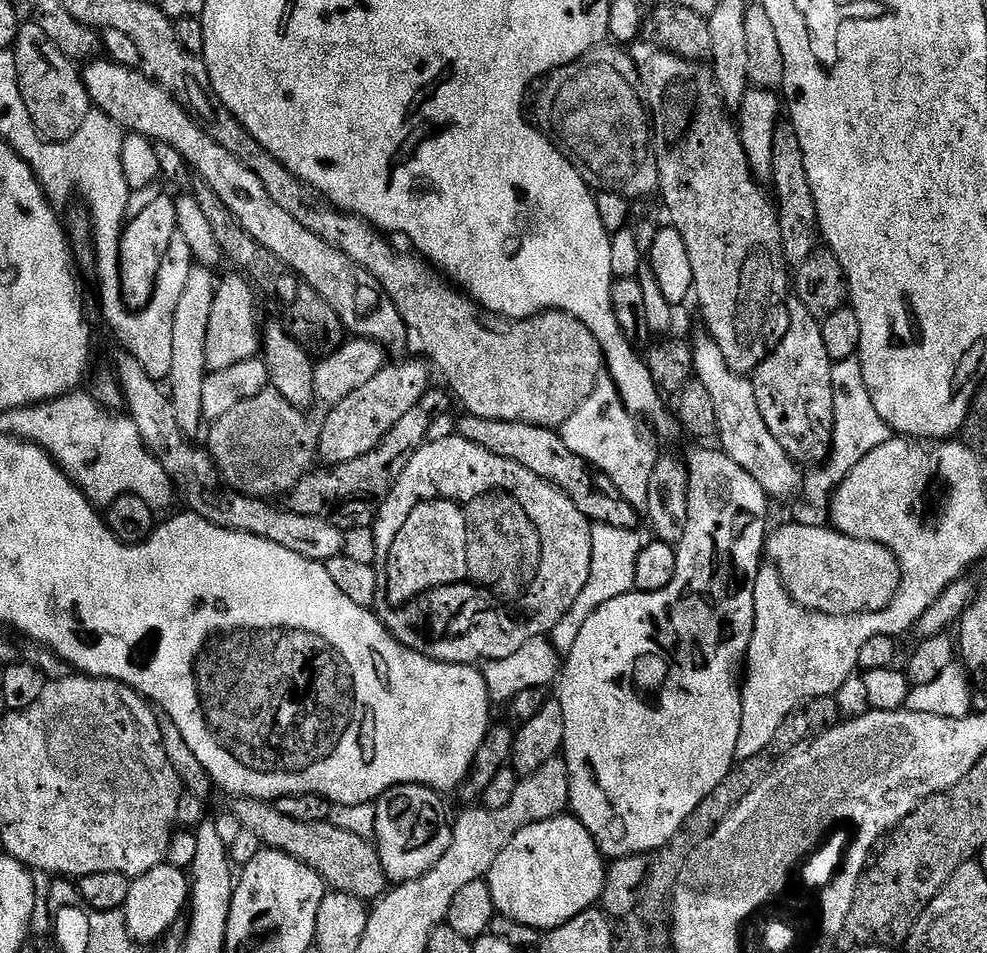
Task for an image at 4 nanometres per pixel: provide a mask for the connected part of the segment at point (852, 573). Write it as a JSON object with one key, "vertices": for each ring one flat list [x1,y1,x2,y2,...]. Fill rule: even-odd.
{"vertices":[[789,522,784,524,780,529,773,531,766,541,766,556,771,567,778,570,778,574,784,583,784,589,787,590,794,598,794,602,798,602,804,608,809,608,811,612,821,612,822,614,830,614,831,616,853,616,854,614,862,614,863,612,877,612,883,608,888,608,890,602,895,598,896,592,900,589,900,567,894,558,894,554,886,546,882,546,878,542,866,542,859,540,853,536,847,536,844,532,837,532,831,526,821,526,818,524,798,524]]}

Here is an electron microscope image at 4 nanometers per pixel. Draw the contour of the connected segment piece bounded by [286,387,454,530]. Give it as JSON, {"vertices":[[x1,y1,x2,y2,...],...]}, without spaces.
{"vertices":[[433,387,422,394,422,398,418,398,418,406,414,406,414,410,403,416,394,430,386,434,384,441,370,450,370,454,362,454,362,458,354,458,354,462,320,466,320,469,317,467,306,473,286,493,287,511,306,514,306,518,322,518,322,522,330,522,341,530,372,528,380,507,384,505,386,498,390,498,390,490,394,490,394,482,398,482,410,458,414,458,414,454,418,454,420,447,428,440,430,426,434,426,438,418,453,411,453,397,443,387,440,388]]}

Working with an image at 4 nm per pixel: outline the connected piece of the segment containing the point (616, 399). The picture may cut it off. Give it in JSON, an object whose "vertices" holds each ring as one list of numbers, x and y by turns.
{"vertices":[[604,374,594,386,590,398,570,414,558,431,562,442,566,442,574,454,592,465,597,473,605,472,612,479,611,487,620,497,630,502,630,506,644,510,648,507,650,474,654,474,658,451,655,442,640,429,640,424,641,421,622,402,612,379]]}

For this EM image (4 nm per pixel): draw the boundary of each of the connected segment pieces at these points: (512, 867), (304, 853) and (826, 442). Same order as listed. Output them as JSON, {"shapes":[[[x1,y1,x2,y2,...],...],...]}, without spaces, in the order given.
{"shapes":[[[565,814,546,822,534,822,534,826,526,826,526,830,518,830,518,834,510,838,502,854,498,854,486,879,499,915,509,916,511,920,517,920,526,926,551,930,578,918,578,914,593,911,600,904,605,871,605,857,590,830,586,830,586,826,582,826,582,822,575,816]],[[240,798,233,804,236,805,231,805,230,810,238,818,243,831,258,838,265,849,285,852,290,854,290,858,310,866,331,891,357,896,365,902,375,902,389,887,390,881,373,841,358,838,358,834,350,834,346,830,338,830,338,826,327,822,294,822,294,818,278,814,275,806,262,800]],[[792,298,787,301,788,329,780,341,775,341,768,357,751,373,750,386,758,398,758,410,770,426,770,434,778,438,778,446,797,465,819,466,832,452,834,438,834,386,832,385,833,360,826,354,822,342,821,321]]]}

